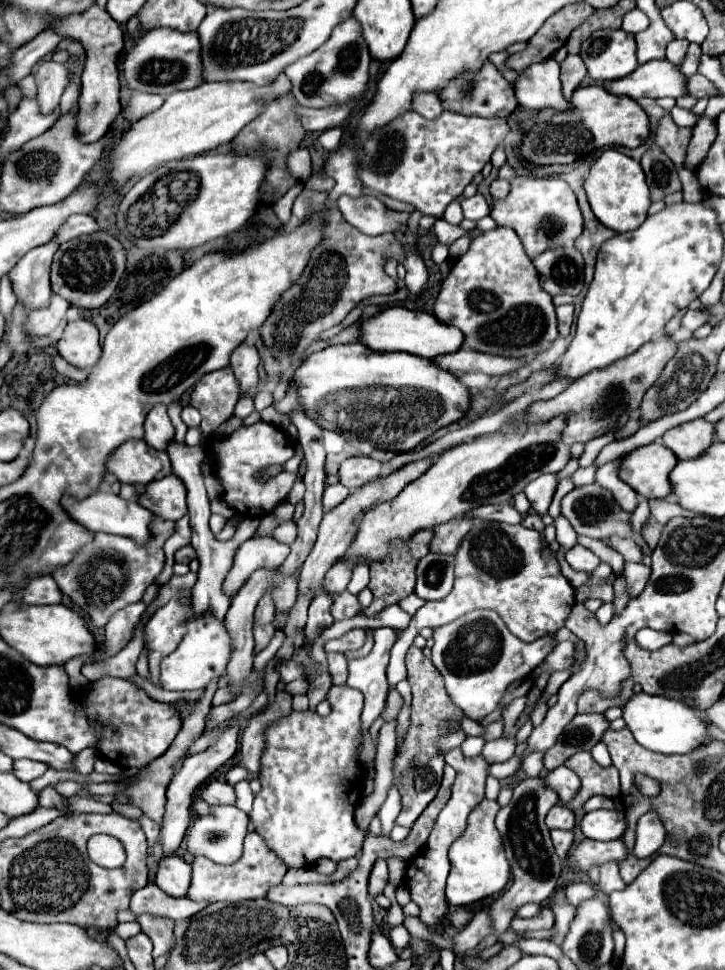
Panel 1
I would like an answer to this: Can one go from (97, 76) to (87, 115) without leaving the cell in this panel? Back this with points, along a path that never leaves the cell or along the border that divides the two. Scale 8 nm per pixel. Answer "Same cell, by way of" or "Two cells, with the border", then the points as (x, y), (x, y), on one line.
Same cell, by way of (88, 96)

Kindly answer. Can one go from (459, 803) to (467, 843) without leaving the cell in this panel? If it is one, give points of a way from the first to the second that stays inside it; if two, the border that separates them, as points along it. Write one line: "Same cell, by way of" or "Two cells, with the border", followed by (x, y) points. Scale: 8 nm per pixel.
Two cells, with the border (450, 906), (445, 895), (445, 883), (447, 883), (450, 873), (449, 849), (466, 830), (470, 812), (485, 799)

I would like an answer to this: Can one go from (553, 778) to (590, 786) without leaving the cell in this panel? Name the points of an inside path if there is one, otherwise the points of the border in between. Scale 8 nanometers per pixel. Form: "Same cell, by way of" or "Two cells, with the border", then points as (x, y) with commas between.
Two cells, with the border (559, 799), (565, 803), (572, 801), (581, 786), (581, 780), (580, 777), (577, 775), (577, 771), (570, 770), (570, 768), (568, 768), (565, 765)

